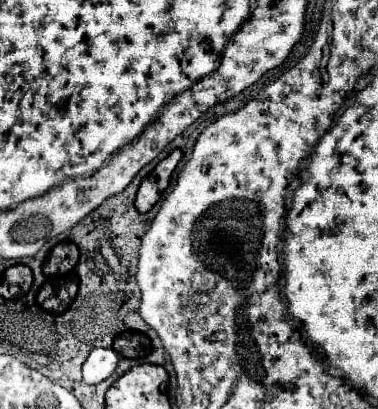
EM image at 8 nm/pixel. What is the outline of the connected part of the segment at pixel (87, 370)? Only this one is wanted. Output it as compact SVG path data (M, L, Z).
M93 348L87 360L83 362L83 382L85 384L99 384L107 376L111 376L117 368L119 354L111 348Z

